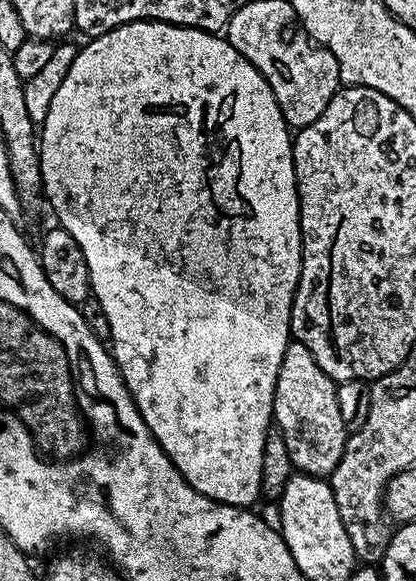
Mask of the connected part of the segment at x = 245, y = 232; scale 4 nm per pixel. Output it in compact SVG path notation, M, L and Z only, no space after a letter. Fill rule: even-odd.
M127 22L124 26L103 34L97 38L85 41L76 52L74 64L70 64L70 72L66 72L66 80L58 87L58 93L54 100L50 100L50 112L46 112L46 120L42 124L42 129L38 134L38 145L40 147L40 167L42 168L42 180L44 181L44 198L52 205L52 210L56 213L59 225L82 248L82 256L86 256L86 264L90 268L90 284L92 285L91 297L102 304L106 312L106 320L110 320L110 353L116 360L116 366L120 369L120 375L124 377L126 388L132 394L134 404L146 420L152 435L158 440L158 444L170 456L170 460L178 468L178 472L197 490L200 494L205 494L207 498L212 498L215 502L225 502L227 506L238 506L241 508L255 507L256 498L261 497L262 484L262 460L263 442L266 440L267 430L272 422L272 401L274 400L274 388L278 380L278 368L282 368L282 356L286 352L290 341L290 327L292 324L292 301L296 295L296 285L300 279L300 197L296 191L296 173L292 163L293 135L290 127L282 116L278 100L266 84L266 80L242 56L231 44L227 37L216 32L206 30L195 30L192 26L175 26L169 22Z

